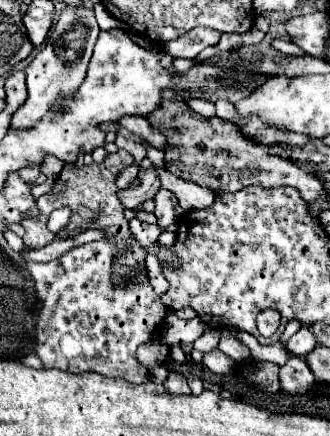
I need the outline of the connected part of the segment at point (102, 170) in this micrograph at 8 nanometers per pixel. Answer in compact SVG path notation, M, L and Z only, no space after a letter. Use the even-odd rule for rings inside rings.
M117 150L115 154L107 154L101 164L91 162L91 164L81 166L81 168L77 168L75 164L65 164L63 170L61 170L61 174L59 174L59 178L55 180L53 190L37 198L37 206L39 206L41 214L37 218L27 218L27 220L21 222L23 228L25 228L25 236L23 236L25 246L27 248L43 248L43 246L47 246L49 242L53 242L57 238L75 236L75 234L79 234L79 232L83 232L87 228L107 228L107 236L109 238L119 240L119 244L131 244L131 248L133 248L133 252L127 252L125 256L121 256L119 264L121 266L129 266L129 268L131 266L133 268L143 268L143 262L145 262L147 254L133 240L133 236L129 232L129 222L123 216L125 208L123 208L123 204L119 202L119 198L115 194L117 192L117 186L115 186L117 174L125 166L129 166L129 164L133 164L133 156L127 150ZM63 206L71 208L71 214L73 214L71 222L63 230L59 230L57 234L53 234L51 230L47 230L47 218L49 218L49 214L53 210L63 208Z

